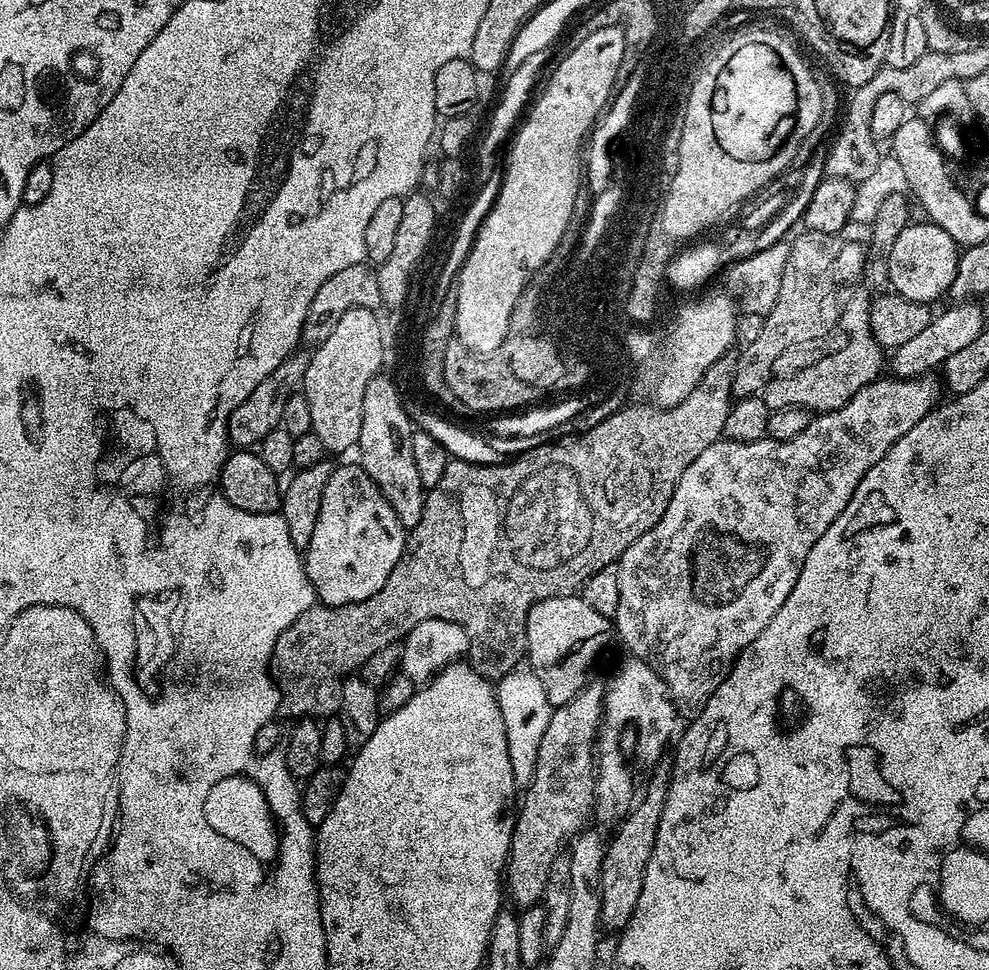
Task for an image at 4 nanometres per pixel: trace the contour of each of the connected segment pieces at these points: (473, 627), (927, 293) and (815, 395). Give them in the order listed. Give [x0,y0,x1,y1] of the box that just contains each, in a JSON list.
[[270,355,734,718],[888,222,961,305],[762,334,886,414]]

